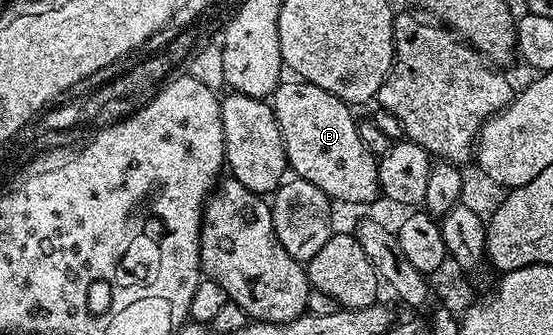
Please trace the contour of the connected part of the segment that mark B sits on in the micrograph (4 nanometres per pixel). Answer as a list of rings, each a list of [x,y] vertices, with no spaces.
[[[302,80],[291,81],[295,82],[280,81],[275,87],[275,93],[269,98],[277,120],[277,128],[281,128],[281,140],[285,144],[290,173],[301,180],[309,180],[309,184],[317,184],[317,188],[321,188],[321,192],[325,192],[328,198],[336,203],[356,202],[357,205],[363,206],[375,197],[378,199],[381,191],[377,155],[365,148],[359,135],[359,122],[351,115],[352,107],[333,96],[333,92],[317,88],[317,84]]]

